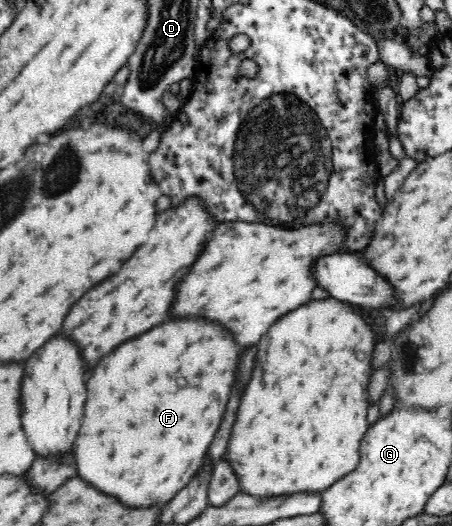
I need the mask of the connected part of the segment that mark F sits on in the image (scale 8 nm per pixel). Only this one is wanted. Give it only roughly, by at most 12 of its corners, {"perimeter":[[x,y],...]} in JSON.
{"perimeter":[[219,325],[101,359],[79,477],[166,507],[203,463],[237,357]]}

